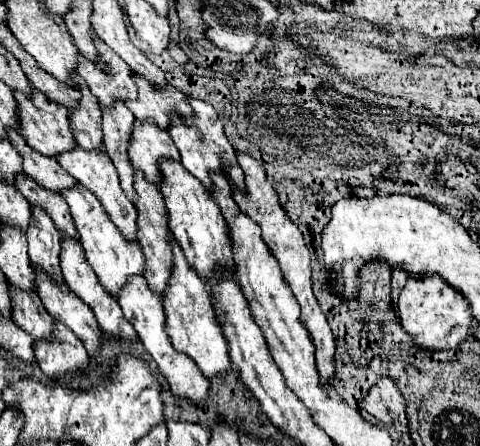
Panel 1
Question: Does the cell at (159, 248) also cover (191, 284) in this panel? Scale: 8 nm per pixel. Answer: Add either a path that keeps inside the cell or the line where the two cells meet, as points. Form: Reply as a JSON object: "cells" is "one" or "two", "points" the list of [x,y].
{"cells":"two","points":[[162,296],[164,296],[165,289],[168,289],[168,280],[172,275],[173,254],[172,246],[168,242],[168,234],[170,232]]}

